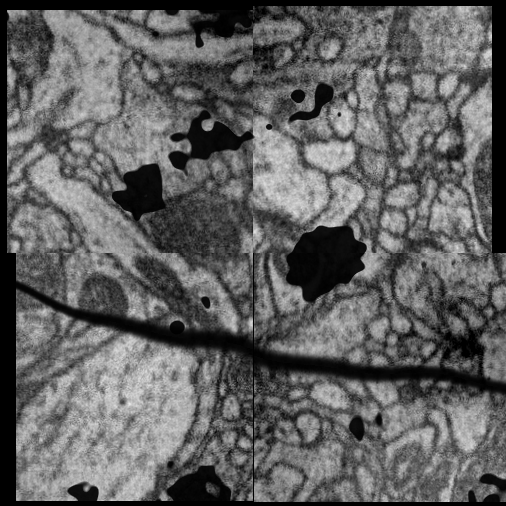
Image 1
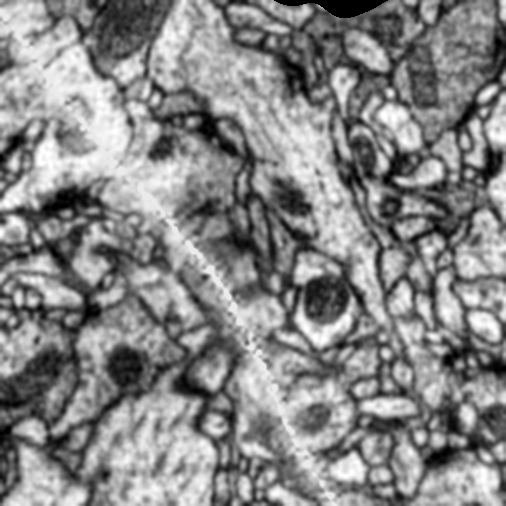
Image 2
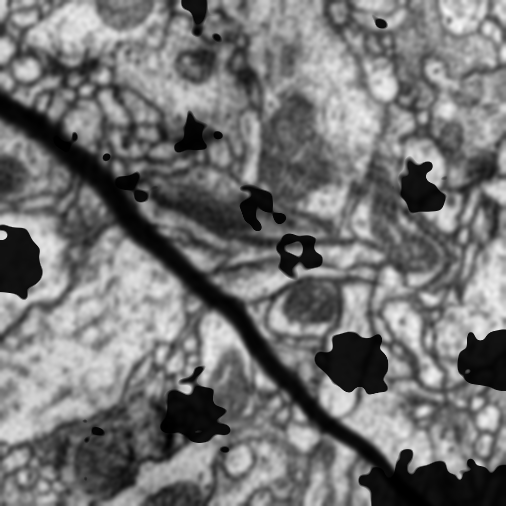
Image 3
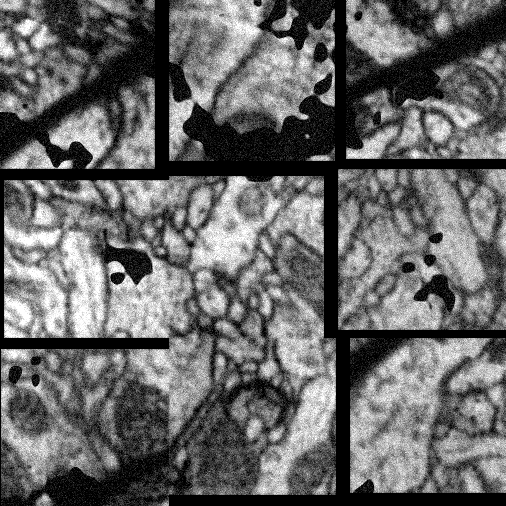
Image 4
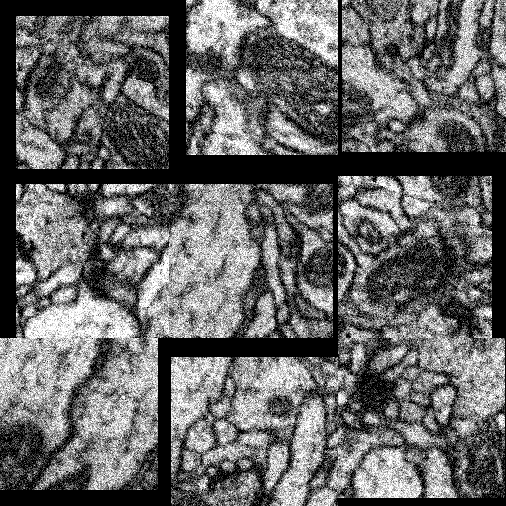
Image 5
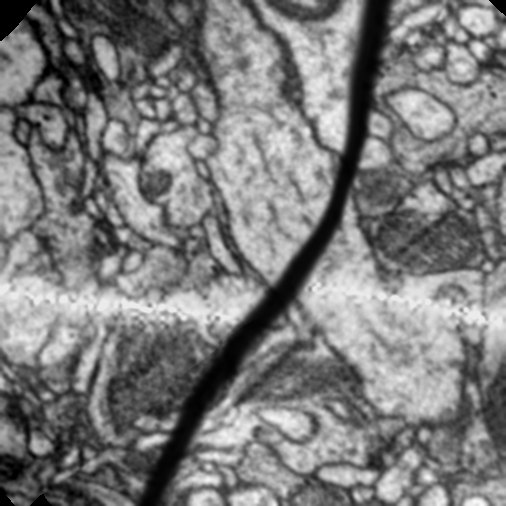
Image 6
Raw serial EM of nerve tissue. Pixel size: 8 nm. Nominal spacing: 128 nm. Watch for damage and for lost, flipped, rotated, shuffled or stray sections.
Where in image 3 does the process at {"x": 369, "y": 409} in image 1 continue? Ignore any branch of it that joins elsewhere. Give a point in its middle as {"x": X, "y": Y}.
{"x": 305, "y": 438}

